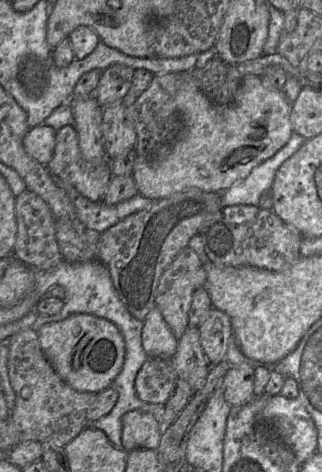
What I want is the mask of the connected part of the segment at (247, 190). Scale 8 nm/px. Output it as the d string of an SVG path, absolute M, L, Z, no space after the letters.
M293 133L289 141L273 157L267 159L243 180L221 193L222 207L233 205L257 206L262 193L271 191L279 167L304 143L305 139Z

